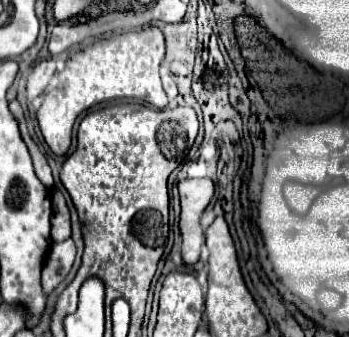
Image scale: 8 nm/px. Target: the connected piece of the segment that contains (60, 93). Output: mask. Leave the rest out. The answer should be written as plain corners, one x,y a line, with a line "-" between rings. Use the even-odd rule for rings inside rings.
143,28
137,32
115,34
111,38
99,40
87,48
75,52
65,70
59,74
59,86
45,94
41,108
37,110
37,120
45,142
49,144
51,152
57,156
67,154
71,146
71,130
75,118
101,102
117,100
117,98
135,98
149,102
157,108
167,106
167,94
161,86
159,66
165,56
165,40
159,28

